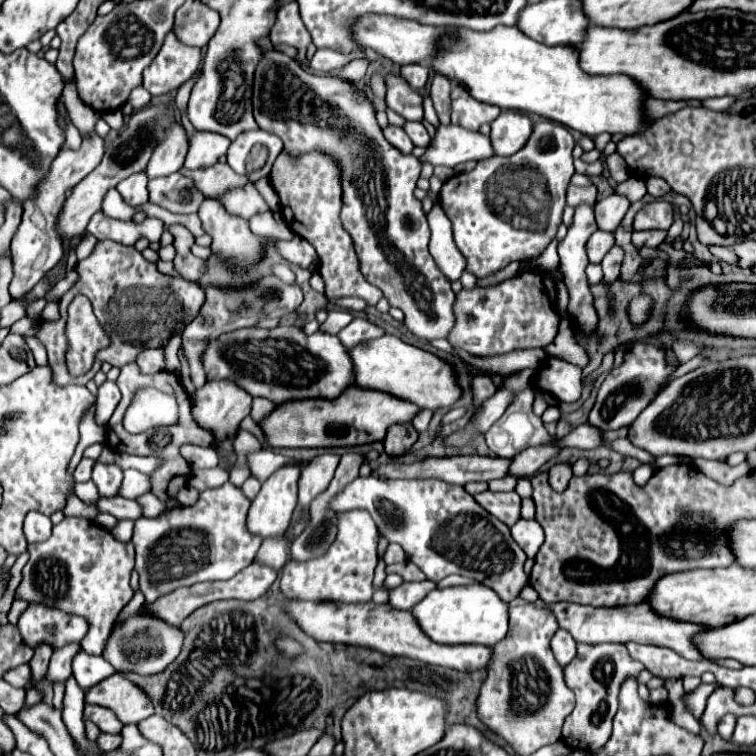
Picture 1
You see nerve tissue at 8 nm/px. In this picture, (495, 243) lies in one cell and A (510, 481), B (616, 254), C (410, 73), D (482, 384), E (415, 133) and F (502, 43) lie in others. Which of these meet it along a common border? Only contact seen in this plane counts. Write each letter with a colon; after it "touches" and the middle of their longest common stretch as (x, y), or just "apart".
A: apart
B: apart
C: apart
D: apart
E: apart
F: touches (559, 122)

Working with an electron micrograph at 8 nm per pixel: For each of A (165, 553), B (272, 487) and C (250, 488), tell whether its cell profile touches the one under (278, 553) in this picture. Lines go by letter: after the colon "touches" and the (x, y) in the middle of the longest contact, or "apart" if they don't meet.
A: touches (257, 551)
B: touches (275, 537)
C: apart

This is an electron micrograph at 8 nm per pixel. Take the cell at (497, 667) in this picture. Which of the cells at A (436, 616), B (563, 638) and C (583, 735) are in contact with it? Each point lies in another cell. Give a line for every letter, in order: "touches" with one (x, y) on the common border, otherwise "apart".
A: touches (507, 627)
B: touches (552, 650)
C: touches (574, 701)

